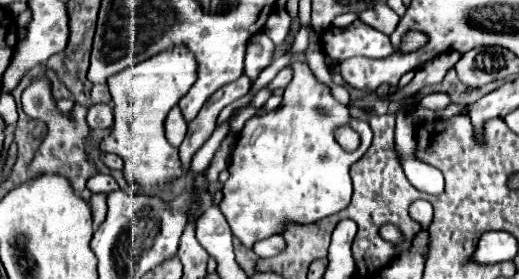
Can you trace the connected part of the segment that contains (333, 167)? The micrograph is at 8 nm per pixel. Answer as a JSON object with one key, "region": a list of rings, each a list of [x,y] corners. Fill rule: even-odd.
{"region":[[[296,61],[296,63],[290,63],[290,69],[294,71],[294,77],[292,77],[292,81],[288,83],[288,87],[284,89],[282,105],[280,105],[276,111],[262,113],[262,115],[260,115],[260,127],[258,127],[258,125],[254,127],[254,117],[252,117],[252,119],[248,119],[248,121],[246,121],[246,125],[242,127],[240,137],[238,137],[236,147],[234,147],[234,153],[232,153],[232,161],[230,161],[230,165],[228,165],[230,179],[222,185],[220,211],[222,211],[222,215],[226,217],[228,225],[232,227],[234,237],[236,237],[236,239],[240,239],[240,241],[242,241],[248,249],[252,249],[252,245],[254,245],[256,241],[260,241],[260,239],[266,239],[266,237],[272,237],[272,235],[282,233],[282,231],[284,231],[284,221],[314,223],[314,221],[318,221],[318,219],[322,219],[322,217],[328,217],[328,215],[332,215],[332,213],[338,213],[338,211],[346,209],[346,207],[348,207],[348,203],[350,203],[350,197],[352,197],[352,181],[350,181],[348,169],[350,169],[350,165],[352,165],[356,159],[360,159],[360,157],[366,153],[366,149],[368,149],[368,147],[370,147],[370,143],[372,143],[372,131],[370,131],[368,123],[362,123],[362,121],[358,121],[358,119],[352,119],[352,121],[350,121],[348,107],[346,107],[346,105],[342,105],[342,103],[338,103],[338,101],[330,95],[330,89],[328,89],[326,85],[322,85],[322,83],[318,83],[318,81],[314,79],[314,75],[312,75],[312,71],[308,69],[308,65],[304,65],[304,63],[298,63],[298,61]],[[342,123],[350,123],[350,127],[362,135],[362,137],[360,137],[360,147],[358,147],[354,153],[344,151],[344,149],[342,149],[342,147],[334,141],[334,137],[332,137],[334,127],[338,127],[338,125],[342,125]]]}

